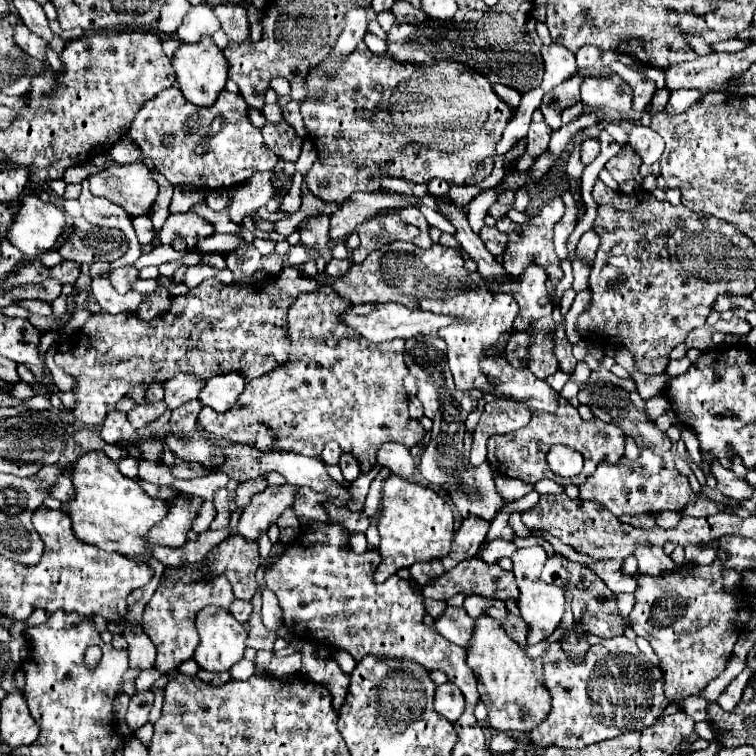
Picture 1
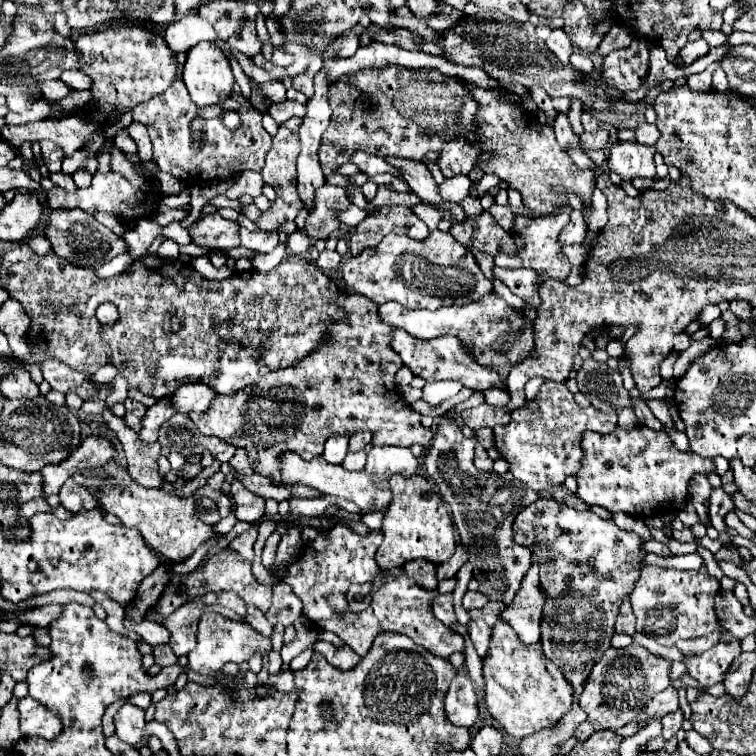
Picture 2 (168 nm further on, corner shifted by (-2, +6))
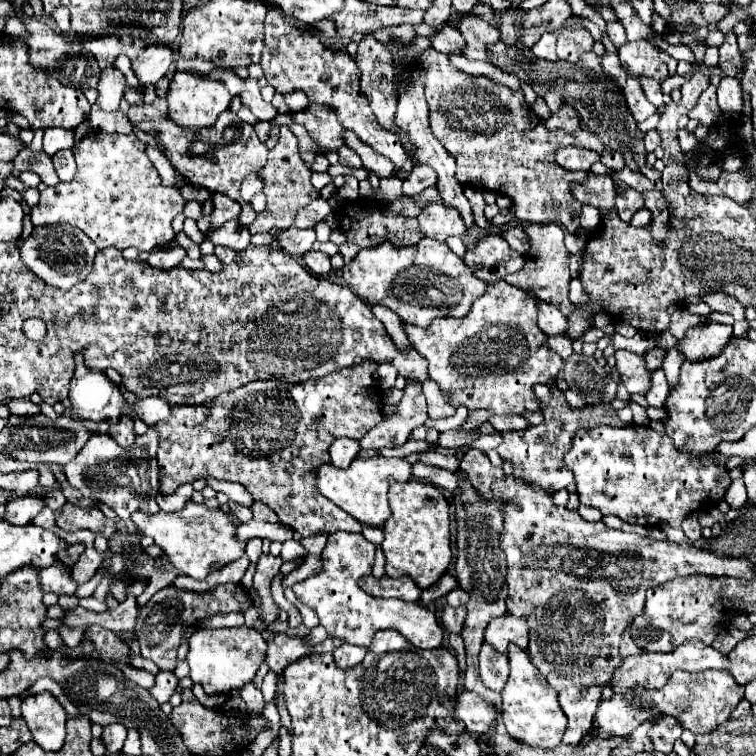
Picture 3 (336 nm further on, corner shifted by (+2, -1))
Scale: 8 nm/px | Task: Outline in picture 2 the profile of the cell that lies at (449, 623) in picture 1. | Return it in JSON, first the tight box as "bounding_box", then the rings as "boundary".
{"bounding_box":[470,618,492,658],"boundary":[[[478,618],[470,622],[470,640],[480,658],[486,658],[488,648],[490,648],[490,638],[492,638],[492,628],[484,620]]]}

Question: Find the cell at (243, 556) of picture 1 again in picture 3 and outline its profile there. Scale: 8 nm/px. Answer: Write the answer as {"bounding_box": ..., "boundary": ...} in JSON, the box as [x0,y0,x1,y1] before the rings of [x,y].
{"bounding_box":[136,583,252,671],"boundary":[[[226,583],[224,587],[216,587],[212,591],[194,593],[194,591],[180,591],[178,587],[164,587],[140,609],[136,621],[136,635],[140,641],[140,651],[144,659],[154,661],[160,671],[174,671],[176,667],[176,649],[184,635],[184,627],[188,621],[196,623],[202,617],[210,617],[216,613],[232,613],[232,611],[248,611],[252,607],[252,599],[242,585]]]}

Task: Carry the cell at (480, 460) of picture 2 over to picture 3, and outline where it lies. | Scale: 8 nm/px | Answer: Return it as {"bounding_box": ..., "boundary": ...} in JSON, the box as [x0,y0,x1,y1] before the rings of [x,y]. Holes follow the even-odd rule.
{"bounding_box":[462,449,754,745],"boundary":[[[470,449],[462,461],[462,471],[468,473],[470,483],[478,489],[480,497],[502,501],[504,507],[504,529],[500,535],[500,547],[506,553],[508,561],[508,613],[512,615],[526,615],[530,627],[530,645],[528,655],[532,663],[540,669],[540,673],[548,679],[548,683],[558,691],[558,701],[562,711],[568,717],[568,729],[562,737],[566,745],[578,745],[580,739],[590,731],[594,713],[600,703],[600,695],[604,685],[612,677],[612,669],[620,665],[622,657],[618,653],[620,635],[626,625],[632,623],[636,615],[644,609],[646,589],[662,585],[674,577],[690,575],[690,573],[704,573],[710,577],[734,577],[734,579],[752,579],[754,563],[742,557],[720,557],[712,551],[700,551],[692,545],[676,545],[670,541],[656,541],[650,537],[640,537],[636,533],[624,533],[616,529],[608,529],[602,521],[590,523],[580,517],[576,511],[568,511],[566,507],[556,507],[550,501],[550,495],[544,493],[540,487],[530,487],[524,479],[516,479],[514,475],[504,475],[502,469],[494,467],[488,457],[478,451]],[[606,557],[624,557],[632,561],[632,597],[630,597],[630,577],[626,583],[626,573],[620,573],[622,567],[618,561],[618,573],[610,571],[610,565],[604,565],[602,559]]]}

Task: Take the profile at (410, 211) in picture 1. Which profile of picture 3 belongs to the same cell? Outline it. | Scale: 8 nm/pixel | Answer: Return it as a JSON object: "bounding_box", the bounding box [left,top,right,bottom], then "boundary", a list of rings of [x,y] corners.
{"bounding_box":[416,203,466,241],"boundary":[[[432,203],[416,219],[420,223],[422,233],[436,241],[446,241],[452,235],[460,237],[466,231],[466,225],[464,225],[460,213],[456,209],[444,207],[444,205]]]}

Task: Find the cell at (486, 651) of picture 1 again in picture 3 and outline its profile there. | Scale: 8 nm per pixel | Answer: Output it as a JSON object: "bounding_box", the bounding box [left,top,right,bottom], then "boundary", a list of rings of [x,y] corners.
{"bounding_box":[502,647,566,747],"boundary":[[[508,647],[508,661],[510,661],[510,677],[506,687],[502,689],[502,721],[508,733],[532,747],[556,747],[562,741],[566,731],[566,715],[558,705],[556,691],[546,683],[534,663],[528,659],[526,649]]]}

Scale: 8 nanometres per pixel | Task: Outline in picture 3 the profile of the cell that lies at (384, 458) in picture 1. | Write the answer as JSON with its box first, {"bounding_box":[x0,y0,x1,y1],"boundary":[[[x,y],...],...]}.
{"bounding_box":[316,457,412,527],"boundary":[[[370,457],[370,459],[356,459],[348,469],[336,469],[332,465],[320,465],[316,471],[316,487],[318,491],[330,499],[334,505],[350,513],[364,525],[382,527],[386,519],[392,515],[388,507],[388,487],[390,481],[408,481],[412,475],[412,465],[406,459],[386,459],[386,457]]]}

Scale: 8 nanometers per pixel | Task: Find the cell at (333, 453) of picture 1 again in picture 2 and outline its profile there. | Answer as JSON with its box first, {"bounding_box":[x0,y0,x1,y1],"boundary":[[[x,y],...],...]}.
{"bounding_box":[324,436,348,464],"boundary":[[[330,436],[326,440],[326,448],[324,448],[324,458],[332,464],[342,464],[342,460],[348,454],[348,438],[346,436]]]}

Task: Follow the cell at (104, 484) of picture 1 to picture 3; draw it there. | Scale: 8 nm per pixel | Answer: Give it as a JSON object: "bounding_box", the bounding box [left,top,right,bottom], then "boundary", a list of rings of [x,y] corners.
{"bounding_box":[134,501,246,579],"boundary":[[[188,501],[184,509],[174,513],[158,511],[156,515],[150,513],[134,513],[134,525],[138,527],[140,535],[150,535],[154,545],[162,549],[162,555],[182,573],[194,579],[204,579],[214,565],[230,563],[244,555],[246,545],[236,539],[236,521],[228,519],[222,509],[208,509],[204,503]]]}

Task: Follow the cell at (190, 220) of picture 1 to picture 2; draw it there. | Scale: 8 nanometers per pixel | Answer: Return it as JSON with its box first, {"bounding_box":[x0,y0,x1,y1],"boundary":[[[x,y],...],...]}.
{"bounding_box":[190,214,240,248],"boundary":[[[208,214],[190,228],[196,244],[208,248],[234,248],[240,246],[240,226],[220,214]]]}

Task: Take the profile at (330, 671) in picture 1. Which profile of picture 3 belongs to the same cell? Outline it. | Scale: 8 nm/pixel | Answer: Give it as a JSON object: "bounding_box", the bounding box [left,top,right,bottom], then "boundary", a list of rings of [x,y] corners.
{"bounding_box":[334,645,366,669],"boundary":[[[340,645],[338,649],[334,649],[334,663],[340,669],[350,669],[358,663],[362,663],[364,655],[366,655],[366,647],[356,647],[356,645]]]}

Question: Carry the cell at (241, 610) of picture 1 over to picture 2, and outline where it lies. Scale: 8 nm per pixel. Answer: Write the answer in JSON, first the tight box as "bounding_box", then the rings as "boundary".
{"bounding_box":[246,608,274,636],"boundary":[[[248,608],[246,620],[248,620],[248,624],[250,624],[252,628],[256,628],[258,632],[262,632],[264,636],[272,636],[272,634],[274,634],[273,625],[264,618],[264,614],[262,614],[260,610]]]}

